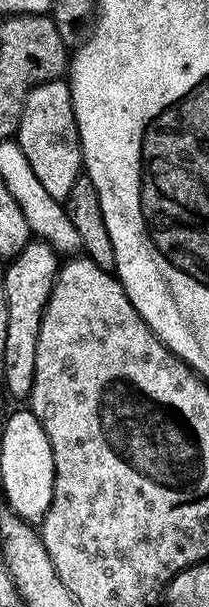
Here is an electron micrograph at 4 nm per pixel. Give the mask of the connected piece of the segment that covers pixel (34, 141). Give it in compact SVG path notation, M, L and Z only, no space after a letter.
M61 78L51 79L49 83L42 83L28 92L26 104L22 106L16 142L24 157L28 157L28 165L32 165L32 173L36 173L40 185L44 185L54 199L64 201L84 171L82 142L78 136L69 82Z

